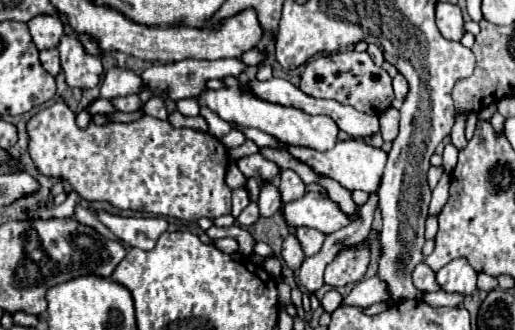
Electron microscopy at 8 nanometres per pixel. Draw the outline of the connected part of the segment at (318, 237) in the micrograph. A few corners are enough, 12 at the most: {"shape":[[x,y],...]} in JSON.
{"shape":[[296,229],[306,257],[316,255],[326,239],[316,229]]}

